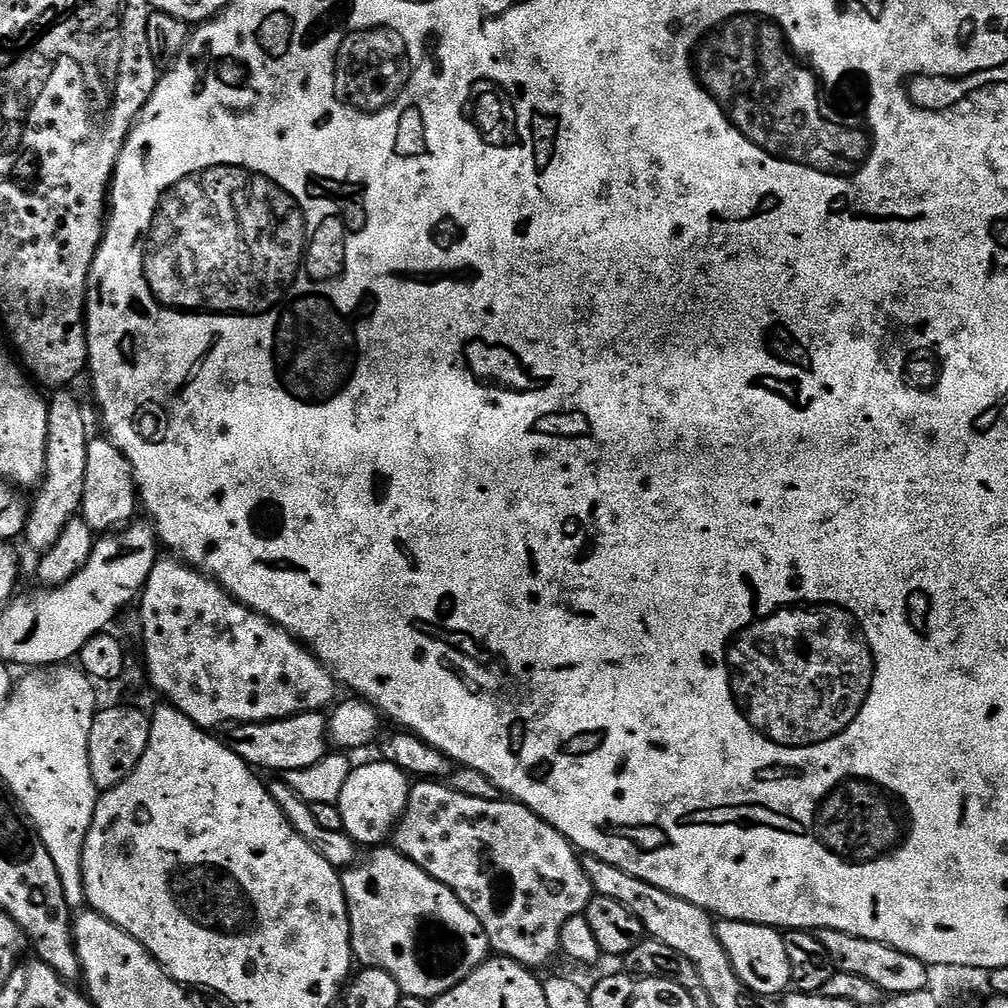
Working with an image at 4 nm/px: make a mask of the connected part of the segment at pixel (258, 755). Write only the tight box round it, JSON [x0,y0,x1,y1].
[226,711,330,774]

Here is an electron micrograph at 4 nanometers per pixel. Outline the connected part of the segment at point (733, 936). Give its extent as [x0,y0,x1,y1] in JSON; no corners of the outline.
[716,920,792,997]

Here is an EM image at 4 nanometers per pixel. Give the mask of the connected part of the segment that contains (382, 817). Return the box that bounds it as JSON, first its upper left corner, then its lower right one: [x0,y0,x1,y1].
[339,758,410,846]

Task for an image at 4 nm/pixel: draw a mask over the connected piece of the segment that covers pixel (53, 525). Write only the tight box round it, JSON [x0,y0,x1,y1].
[24,388,90,552]

